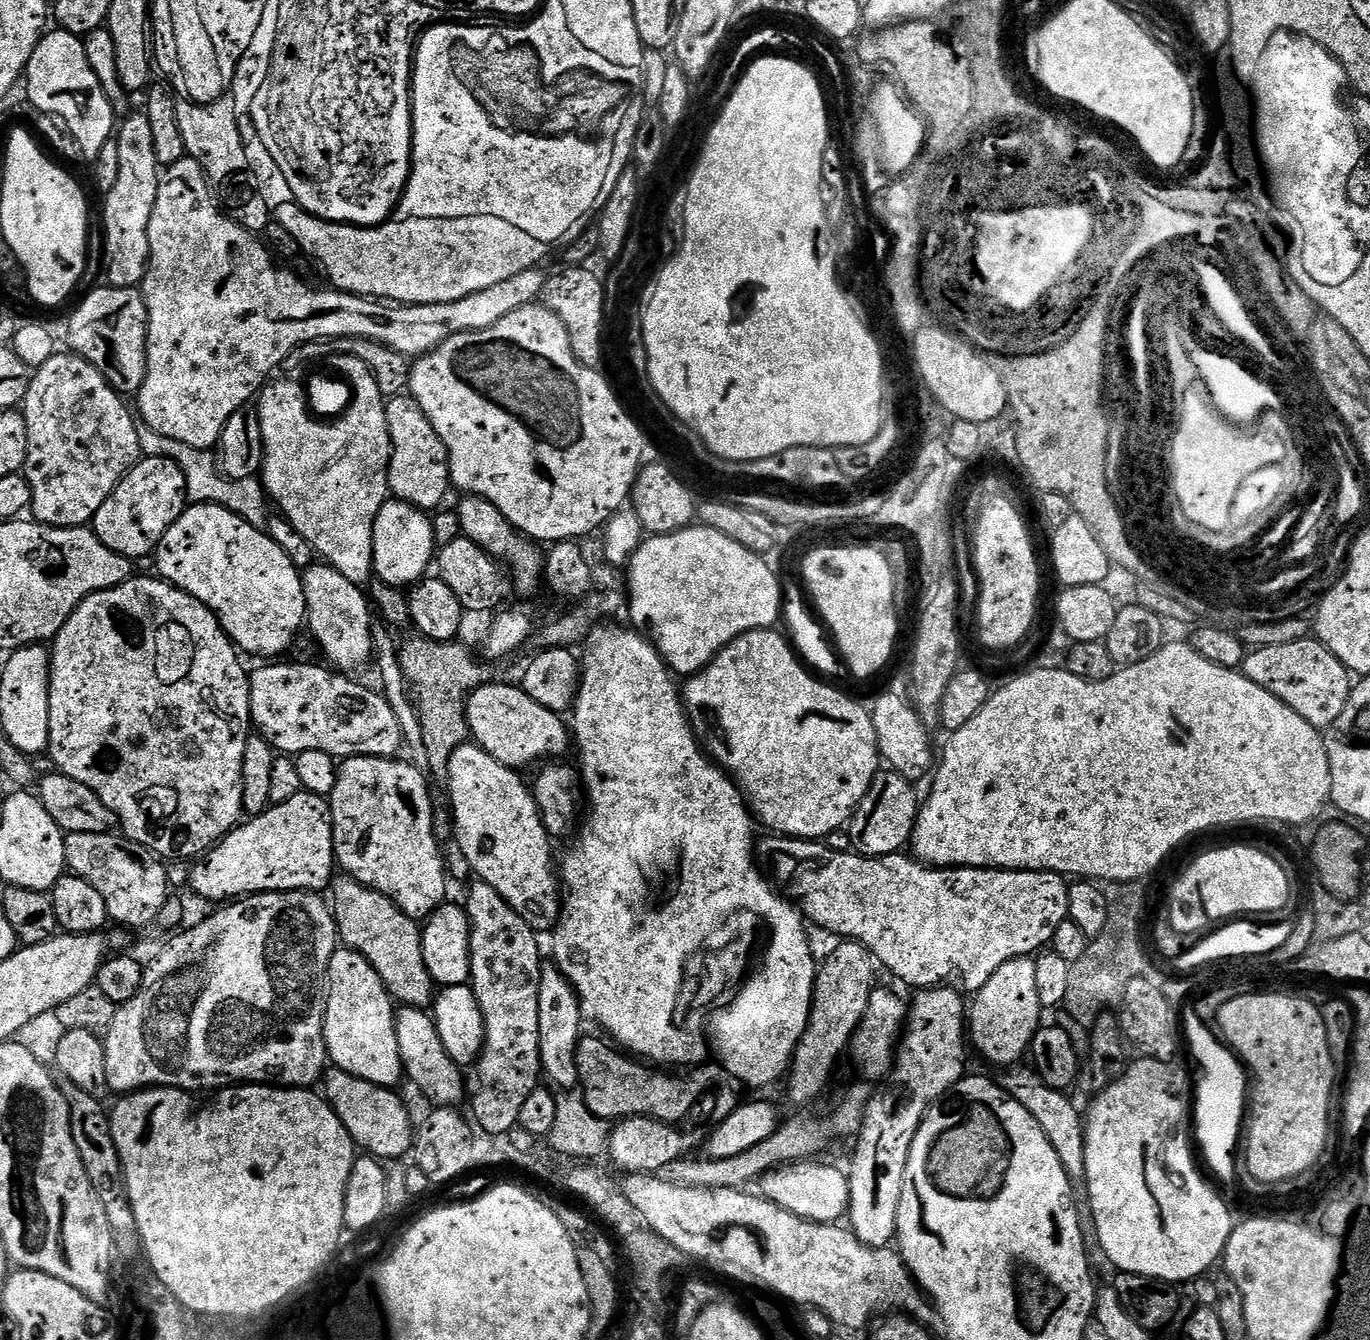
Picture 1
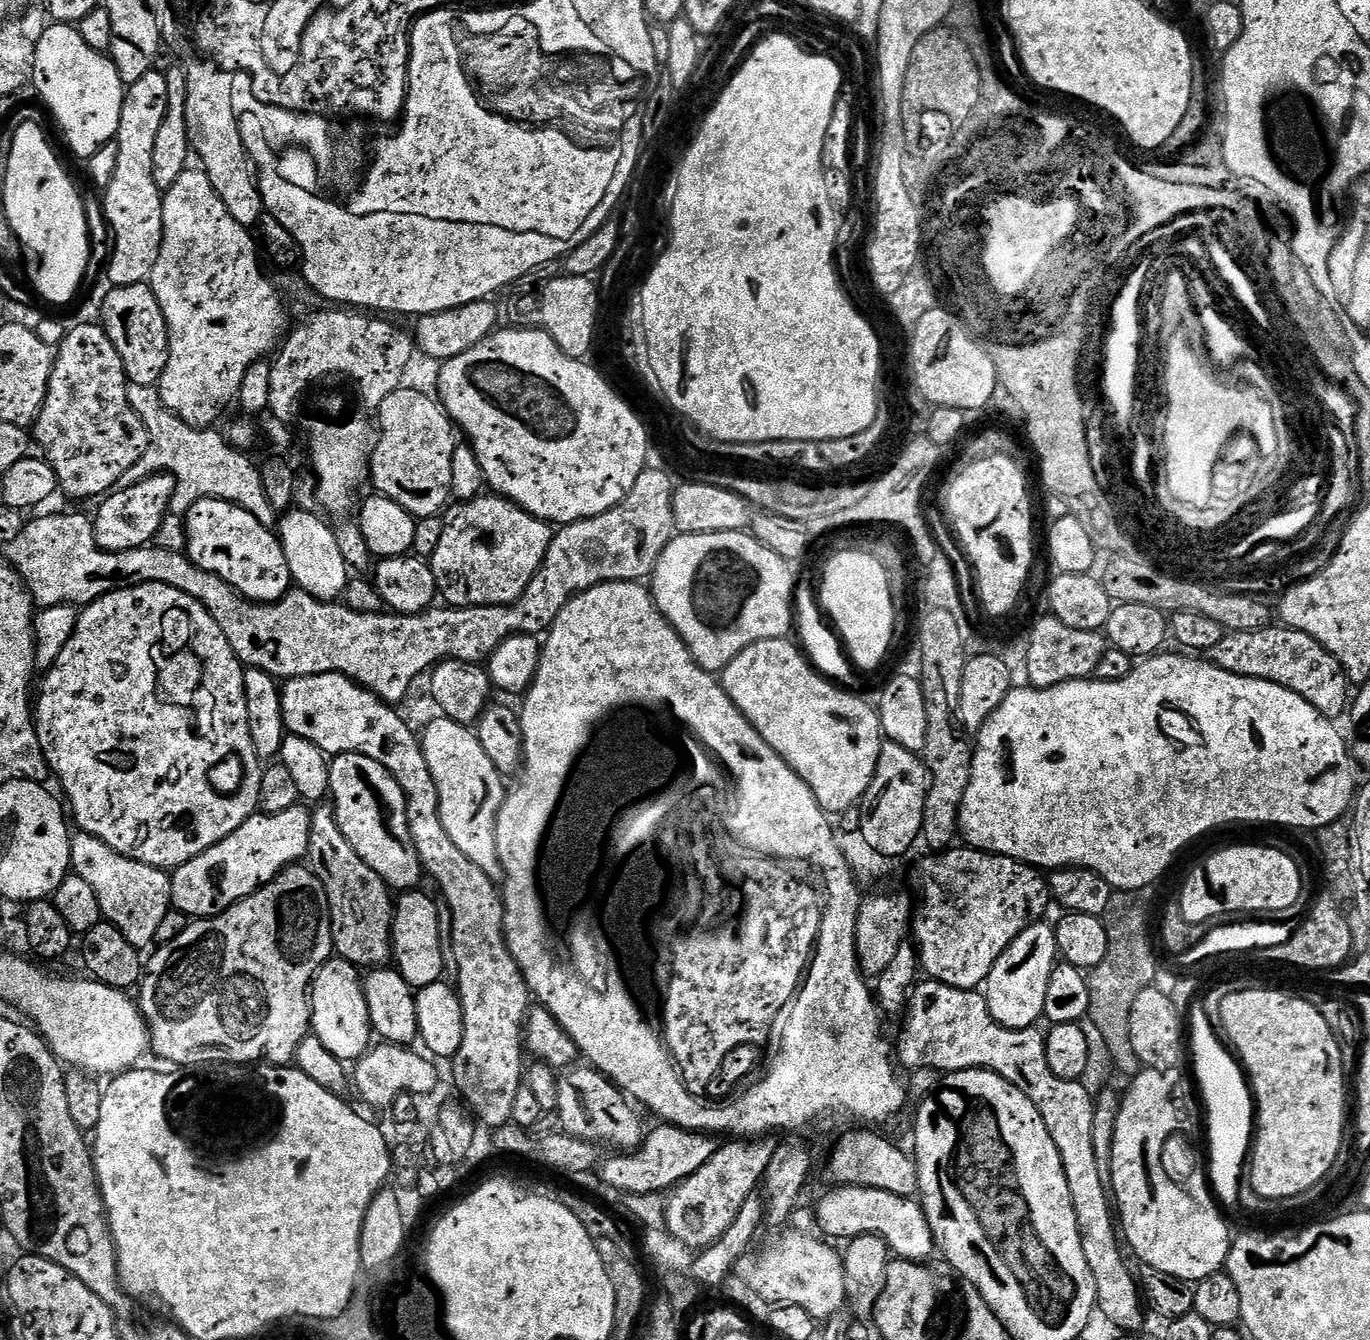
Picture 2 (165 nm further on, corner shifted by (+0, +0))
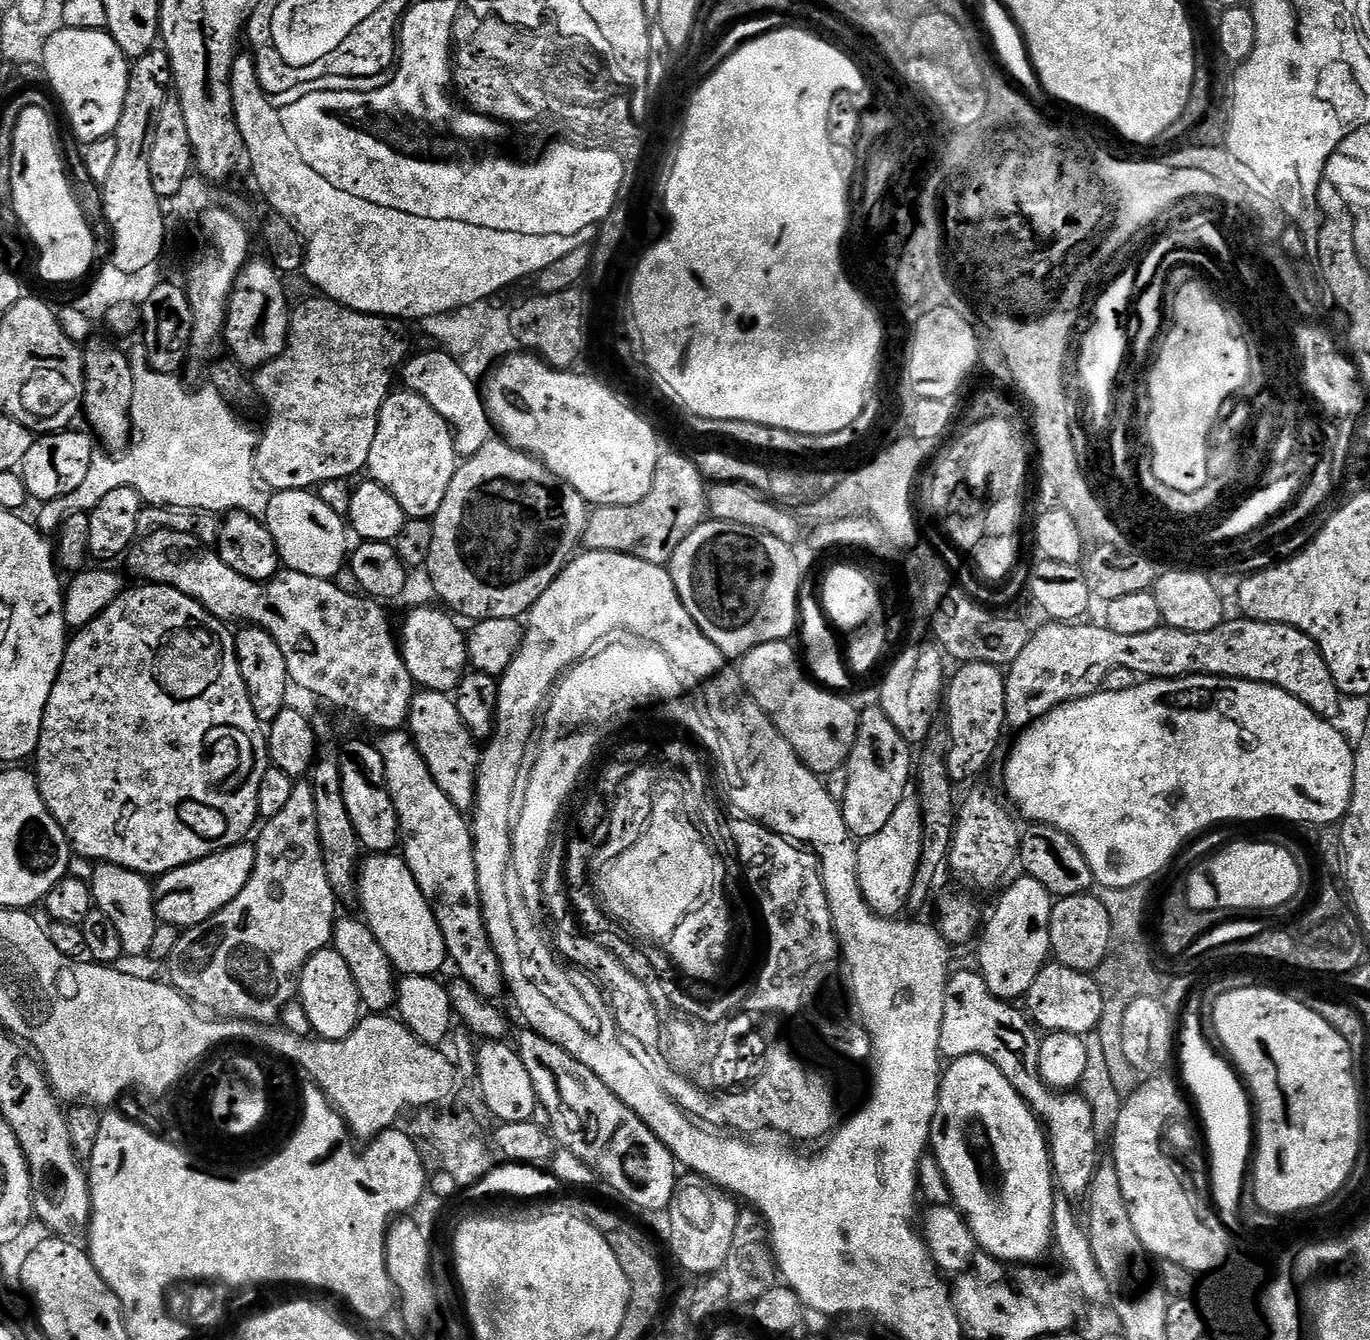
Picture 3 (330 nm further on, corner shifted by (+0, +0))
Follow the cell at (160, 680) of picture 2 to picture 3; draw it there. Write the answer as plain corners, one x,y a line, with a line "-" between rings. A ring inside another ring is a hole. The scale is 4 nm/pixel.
145,583
143,586
136,587
140,588
129,587
127,590
121,592
115,602
102,615
96,618
94,622
87,624
85,628
79,629
69,639
68,648
64,651
64,661
60,667
60,673
52,687
50,702
46,706
40,744
36,748
36,755
34,757
34,763
36,763
34,775
36,777
36,787
40,790
40,797
43,798
45,806
50,810
50,814
60,823
62,830
68,835
68,842
71,844
72,851
77,857
85,856
86,859
92,860
91,862
99,862
101,864
117,864
123,868
141,872
143,876
159,878
168,872
173,872
175,868
193,864
195,860
205,860
216,852
222,852
226,848
233,848
236,844
245,843
247,836
244,835
252,827
254,827
253,829
257,827
256,820
258,821
258,817
260,816
260,811
258,810
258,786
262,786
264,769
269,767
270,757
268,755
268,745
265,743
265,733
262,731
260,720
254,714
254,706
250,706
250,694
246,690
246,682
242,678
240,667
236,661
236,645
230,639
230,636
224,633
225,625
217,620
216,617
211,616
196,600
191,600
186,594
182,594
173,588
168,588
165,584

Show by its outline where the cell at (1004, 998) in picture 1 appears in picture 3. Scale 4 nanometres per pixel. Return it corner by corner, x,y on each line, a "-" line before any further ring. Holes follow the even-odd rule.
1026,874
1021,875
1021,880
1014,880
1003,889
1004,897
997,902
992,917
989,920
987,917
979,937
978,971
993,994
1007,1002
1016,1002
1014,1000
1019,996
1020,999
1027,997
1030,986
1034,986
1034,978
1038,978
1044,965
1049,963
1052,950
1050,914
1053,896
1046,890
1046,886
1042,886
1042,882

